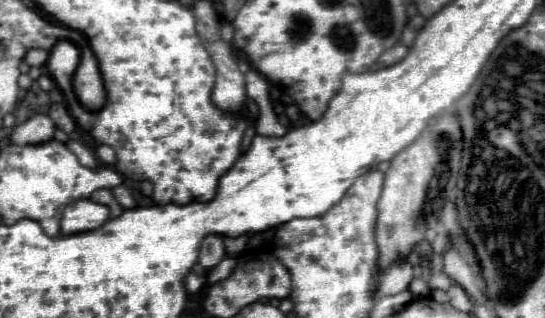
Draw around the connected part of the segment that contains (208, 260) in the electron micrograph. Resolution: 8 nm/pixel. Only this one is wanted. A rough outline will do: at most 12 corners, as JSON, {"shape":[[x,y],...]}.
{"shape":[[208,235],[200,247],[198,263],[216,267],[226,257],[220,235]]}

